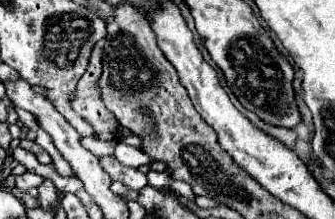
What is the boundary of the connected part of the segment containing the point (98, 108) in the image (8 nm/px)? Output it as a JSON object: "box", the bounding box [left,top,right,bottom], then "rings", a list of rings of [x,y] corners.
{"box":[72,45,118,139],"rings":[[[96,45],[90,57],[90,65],[86,69],[86,73],[82,75],[82,79],[78,81],[76,87],[76,99],[72,101],[72,107],[78,115],[82,115],[86,121],[92,123],[94,127],[94,137],[98,139],[116,139],[114,131],[118,127],[118,121],[114,119],[114,115],[104,107],[100,93],[96,89],[96,79],[102,73],[102,51]]]}

